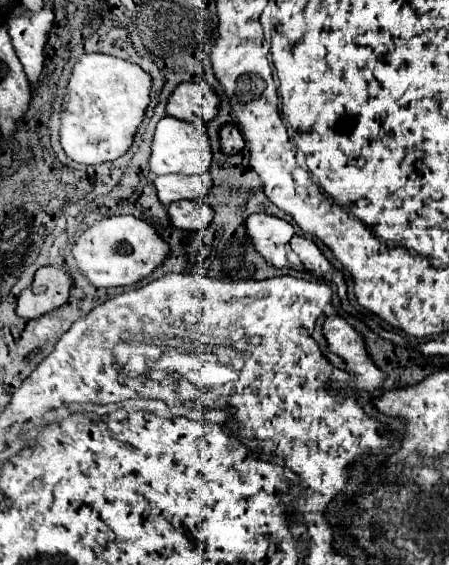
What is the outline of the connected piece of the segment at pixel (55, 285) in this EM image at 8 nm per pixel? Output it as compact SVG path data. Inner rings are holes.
M44 266L36 272L32 286L20 294L16 314L26 320L32 320L50 310L56 310L68 300L70 288L72 276L66 272L64 266Z

